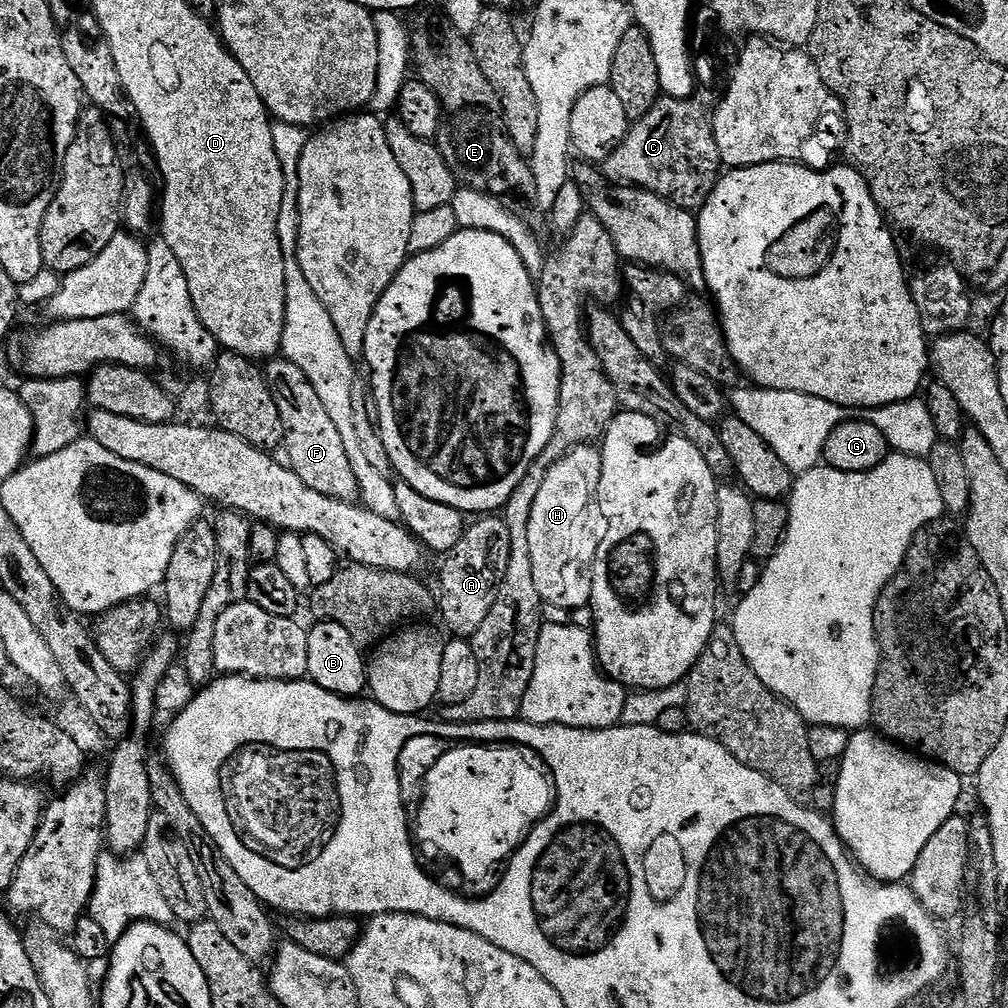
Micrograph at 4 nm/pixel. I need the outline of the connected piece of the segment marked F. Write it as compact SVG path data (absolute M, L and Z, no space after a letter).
M283 358L267 361L262 371L282 418L282 452L288 455L287 467L298 474L298 478L302 478L302 482L306 482L310 490L318 490L318 494L333 496L336 500L359 501L358 478L354 478L354 466L350 466L350 457L342 443L342 434L338 434L338 426L334 426L330 413L323 408L314 386L310 386L310 378L306 378L306 374L302 374L302 370L294 366L294 362Z

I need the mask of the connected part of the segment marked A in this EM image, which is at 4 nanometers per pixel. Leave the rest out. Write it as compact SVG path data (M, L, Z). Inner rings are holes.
M488 514L477 524L469 523L464 529L461 540L443 557L444 565L440 568L440 592L438 588L438 616L444 619L446 627L456 638L471 638L486 622L486 614L490 614L490 606L494 606L496 591L500 588L502 578L506 574L506 566L510 562L510 530L506 530L506 522L499 515Z

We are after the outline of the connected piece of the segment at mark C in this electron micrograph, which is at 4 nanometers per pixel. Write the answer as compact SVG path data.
M661 95L645 116L629 127L626 138L602 162L602 175L616 186L645 188L659 196L675 198L680 207L699 210L714 190L722 175L720 147L712 129L709 109L695 104L695 99L679 100L673 96Z

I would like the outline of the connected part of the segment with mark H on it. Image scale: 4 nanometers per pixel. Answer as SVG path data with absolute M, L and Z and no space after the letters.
M580 444L574 450L566 453L553 468L548 469L546 482L542 482L542 490L539 492L538 498L534 498L534 510L530 510L530 530L528 531L528 537L530 538L530 562L534 565L534 586L538 586L540 599L549 609L552 607L575 610L577 608L589 607L592 598L592 567L596 561L598 546L602 546L602 538L606 538L606 530L608 529L608 519L602 514L600 502L596 499L601 478L602 458L600 457L600 448L592 444Z

